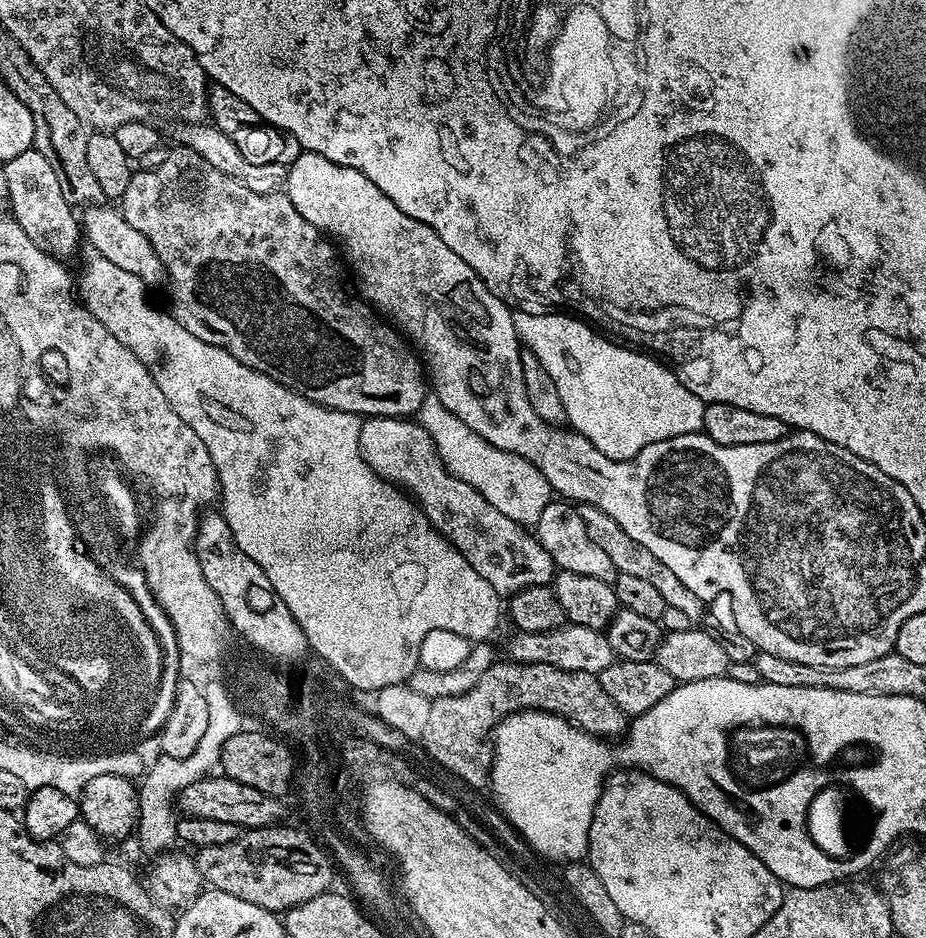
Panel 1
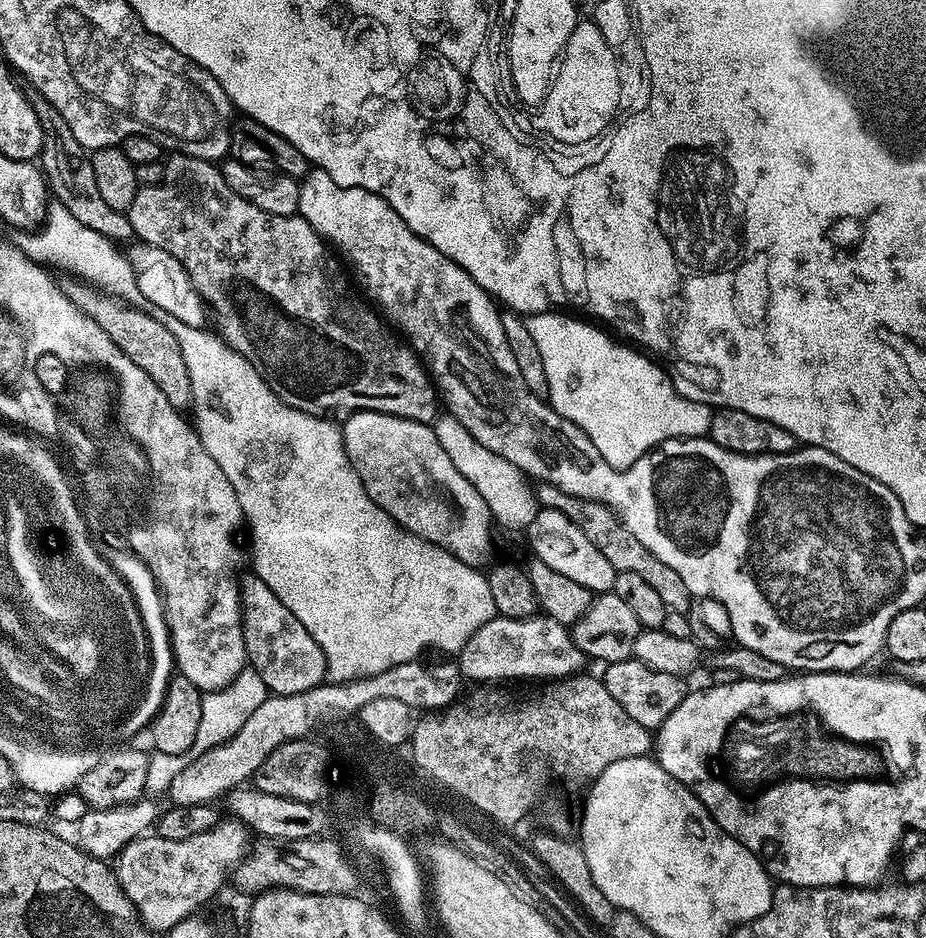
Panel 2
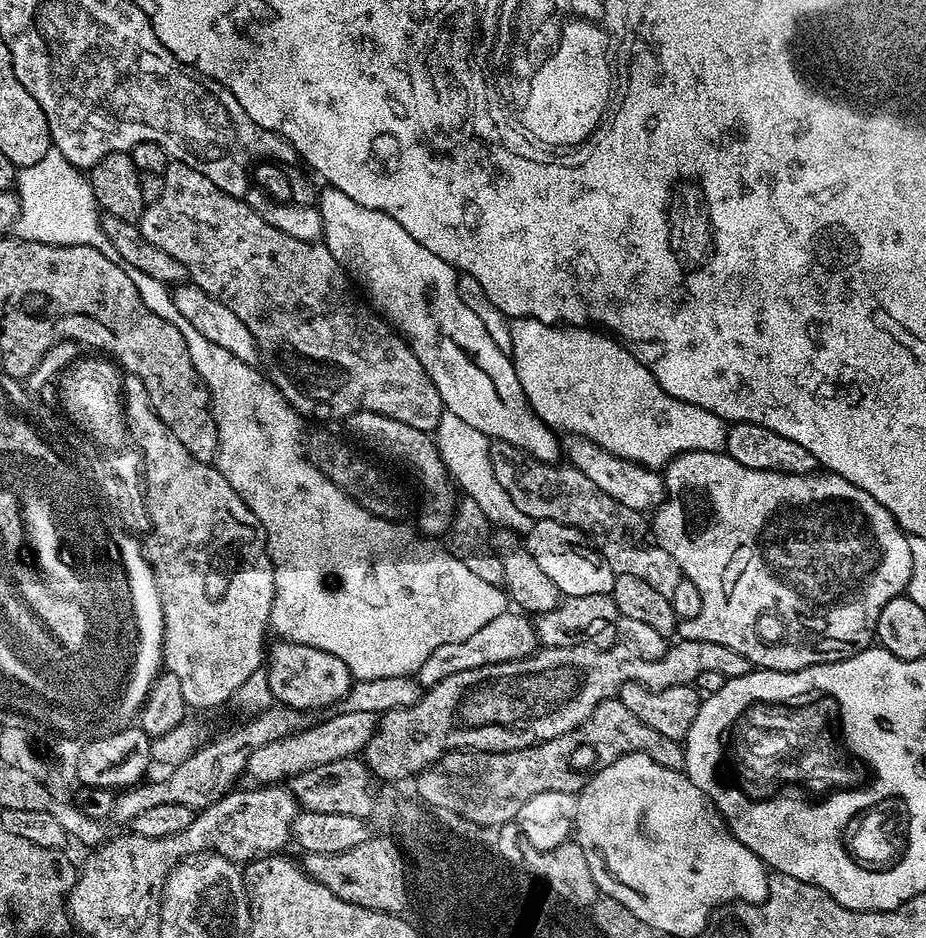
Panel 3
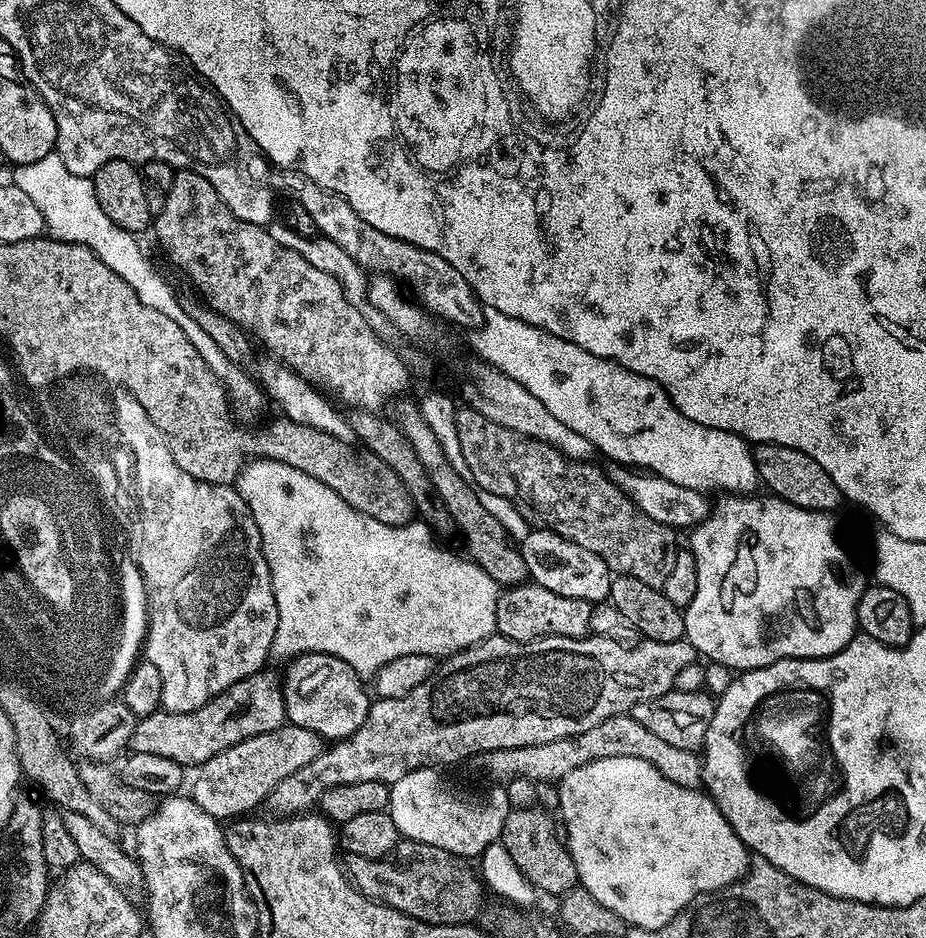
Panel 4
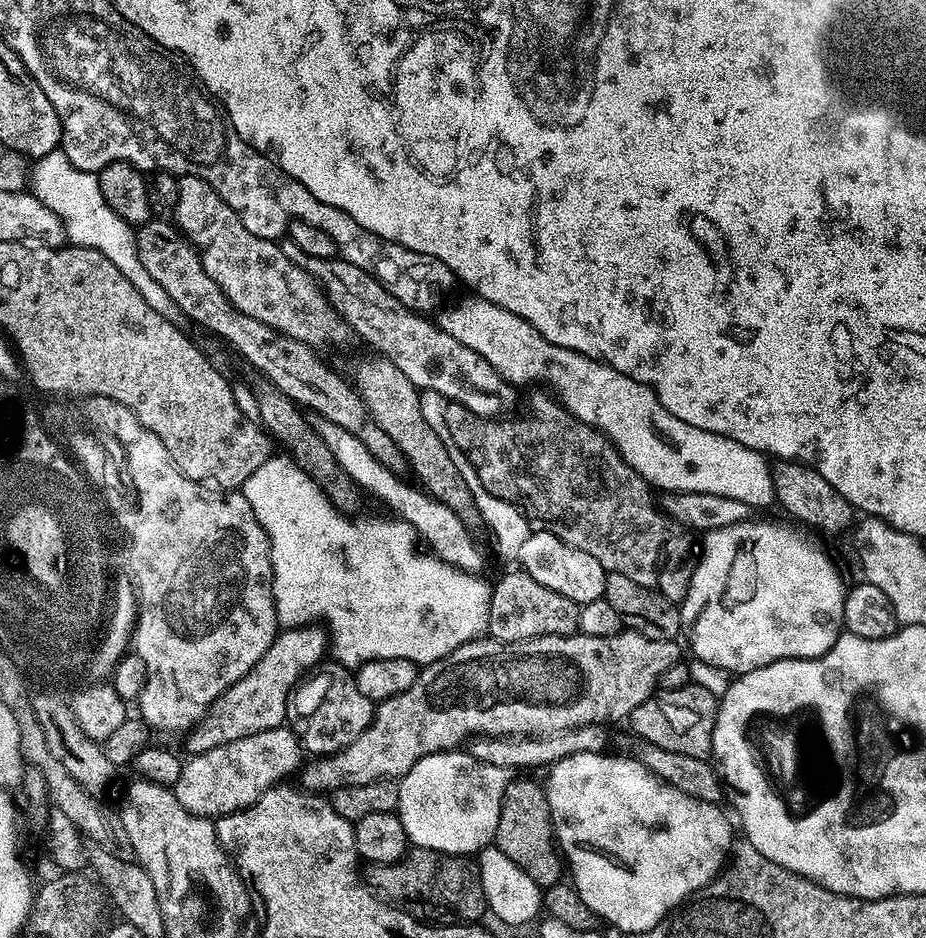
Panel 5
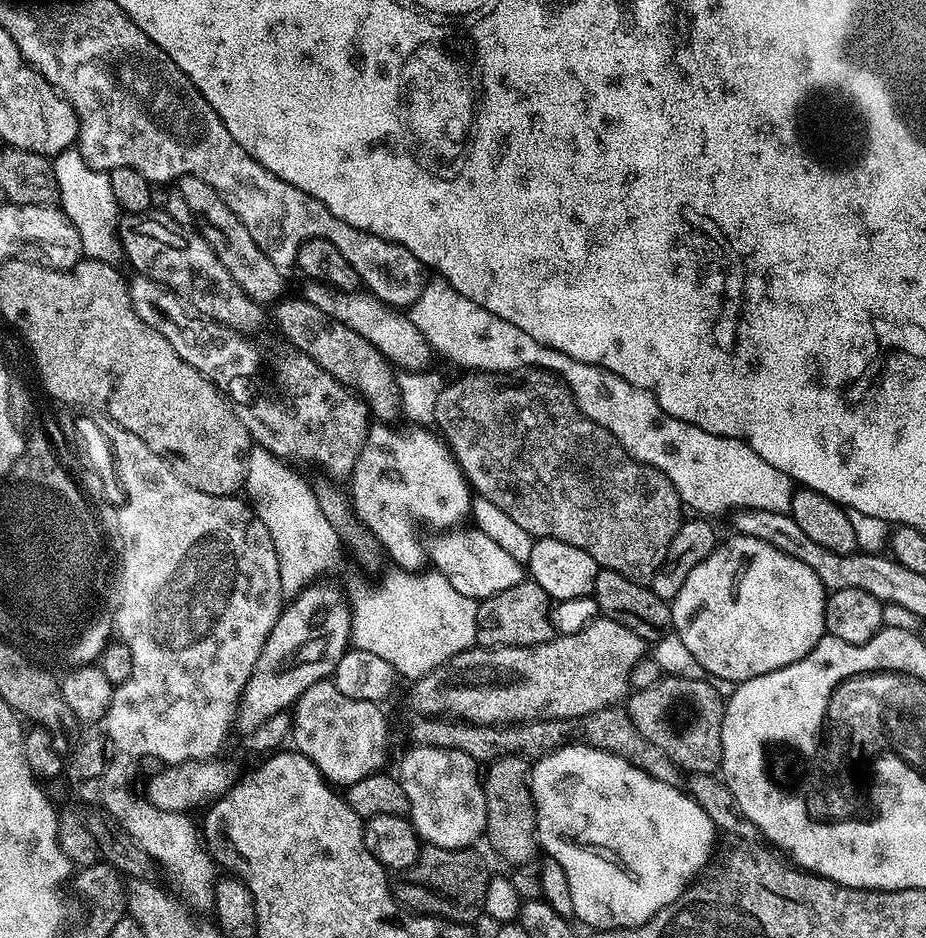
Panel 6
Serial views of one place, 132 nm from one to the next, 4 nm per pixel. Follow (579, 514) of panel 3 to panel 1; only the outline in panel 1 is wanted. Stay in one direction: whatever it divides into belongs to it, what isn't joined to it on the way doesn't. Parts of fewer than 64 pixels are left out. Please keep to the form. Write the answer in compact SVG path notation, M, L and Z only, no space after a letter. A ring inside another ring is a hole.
M580 504L580 517L582 522L586 522L586 526L590 530L590 538L594 538L594 542L598 542L598 546L602 546L602 550L610 558L610 562L614 562L617 572L622 574L634 574L638 578L642 578L660 591L662 598L666 598L669 609L674 613L681 612L685 616L685 621L696 622L700 615L705 615L705 601L698 595L694 594L694 590L690 590L682 582L682 578L676 577L674 570L670 570L670 566L658 562L658 558L654 558L654 554L650 554L650 550L646 550L646 546L642 546L638 542L634 542L634 538L630 538L630 534L626 534L626 530L622 530L622 526L618 526L618 522L614 522L614 518L610 518L610 514L606 514L601 508L597 508L594 504Z

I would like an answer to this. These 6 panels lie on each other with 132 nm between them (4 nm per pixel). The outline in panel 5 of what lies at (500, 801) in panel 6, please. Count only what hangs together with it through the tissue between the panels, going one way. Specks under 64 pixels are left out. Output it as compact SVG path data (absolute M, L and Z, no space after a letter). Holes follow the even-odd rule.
M509 779L498 818L498 830L494 844L499 847L519 869L524 870L543 890L561 883L562 856L552 830L550 806L543 787L532 780Z

